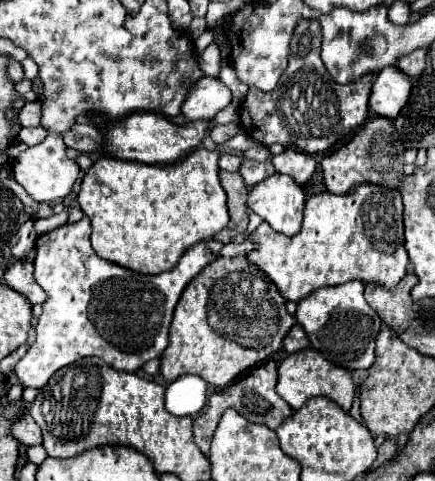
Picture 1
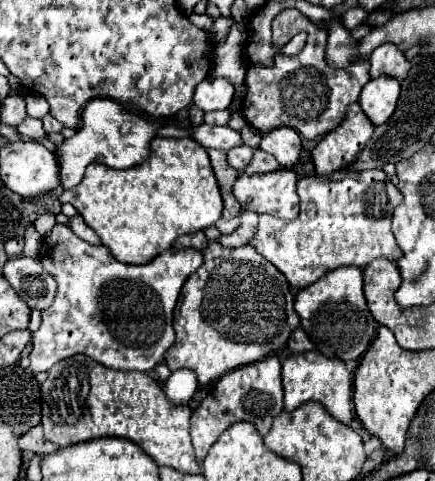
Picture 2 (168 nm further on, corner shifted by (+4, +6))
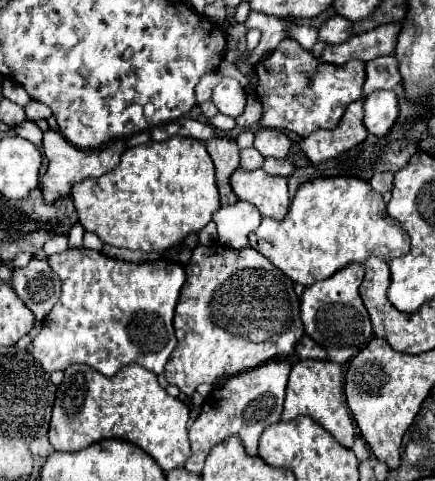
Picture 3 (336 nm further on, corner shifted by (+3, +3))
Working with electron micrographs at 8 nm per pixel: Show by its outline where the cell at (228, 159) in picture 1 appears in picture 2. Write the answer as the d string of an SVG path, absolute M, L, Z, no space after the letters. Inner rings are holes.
M241 144L241 146L235 146L227 152L227 160L229 160L229 166L233 166L237 172L243 172L243 168L251 162L251 156L253 156L253 148Z

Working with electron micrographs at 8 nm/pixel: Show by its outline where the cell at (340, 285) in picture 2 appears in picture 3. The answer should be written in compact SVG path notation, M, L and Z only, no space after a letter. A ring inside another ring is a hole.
M344 267L332 275L332 279L324 279L324 283L314 283L312 287L306 287L302 293L302 301L300 301L300 319L304 323L304 333L308 337L312 337L316 343L320 343L320 347L324 347L326 351L326 359L334 361L334 363L348 363L358 351L362 351L368 341L374 337L372 331L372 323L368 317L368 311L362 303L360 297L360 283L364 279L364 267Z

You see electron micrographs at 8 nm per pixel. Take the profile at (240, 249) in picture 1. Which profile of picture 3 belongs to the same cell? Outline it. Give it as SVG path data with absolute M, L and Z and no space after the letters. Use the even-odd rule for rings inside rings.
M238 201L228 207L220 207L214 215L218 225L218 241L230 249L242 249L248 245L248 235L256 231L262 217L252 203Z

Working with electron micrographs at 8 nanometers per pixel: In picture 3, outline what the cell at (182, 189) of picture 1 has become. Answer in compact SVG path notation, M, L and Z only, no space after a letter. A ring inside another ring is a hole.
M170 137L166 141L152 141L146 145L124 151L120 167L100 179L84 179L72 187L72 199L76 205L78 221L86 231L100 237L102 243L112 247L124 247L130 251L166 251L182 243L190 233L204 229L214 213L220 209L220 195L214 181L214 165L204 143L188 137Z

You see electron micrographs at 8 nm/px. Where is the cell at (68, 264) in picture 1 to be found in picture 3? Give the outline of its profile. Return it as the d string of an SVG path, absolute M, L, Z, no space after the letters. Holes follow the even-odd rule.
M84 247L56 253L48 257L48 263L62 281L62 295L60 301L48 313L48 317L42 321L42 329L32 341L32 355L44 371L62 371L74 363L86 363L106 377L116 375L122 367L132 363L142 365L156 375L164 371L164 365L176 347L172 317L180 297L180 287L186 281L186 271L180 263L170 259L158 259L152 263L136 265L106 257L100 251Z

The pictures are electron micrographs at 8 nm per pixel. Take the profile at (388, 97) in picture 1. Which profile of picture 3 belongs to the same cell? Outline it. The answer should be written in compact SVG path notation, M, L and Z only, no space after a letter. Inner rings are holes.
M374 91L364 99L364 125L372 135L390 131L398 117L398 97L394 91Z

